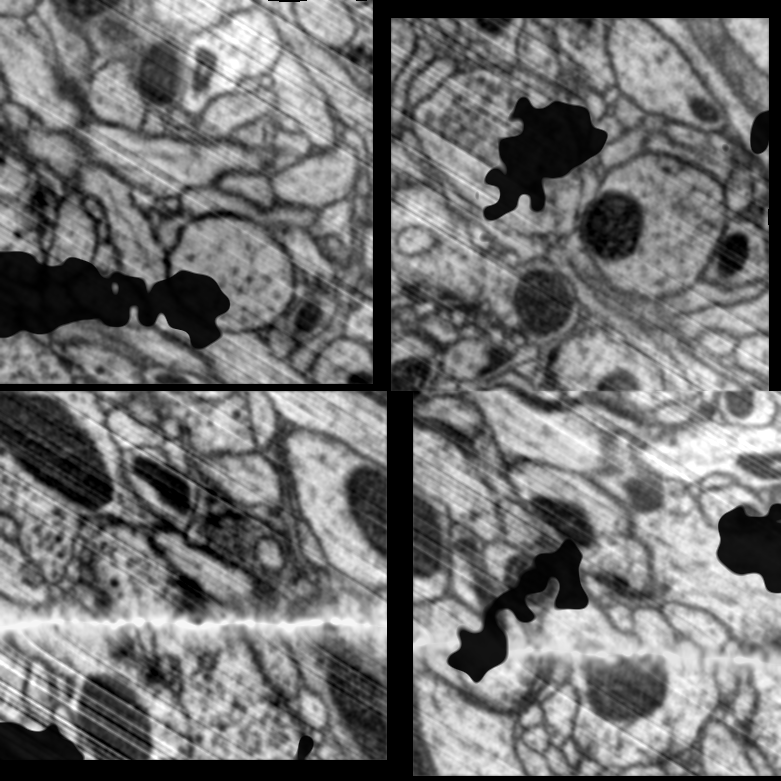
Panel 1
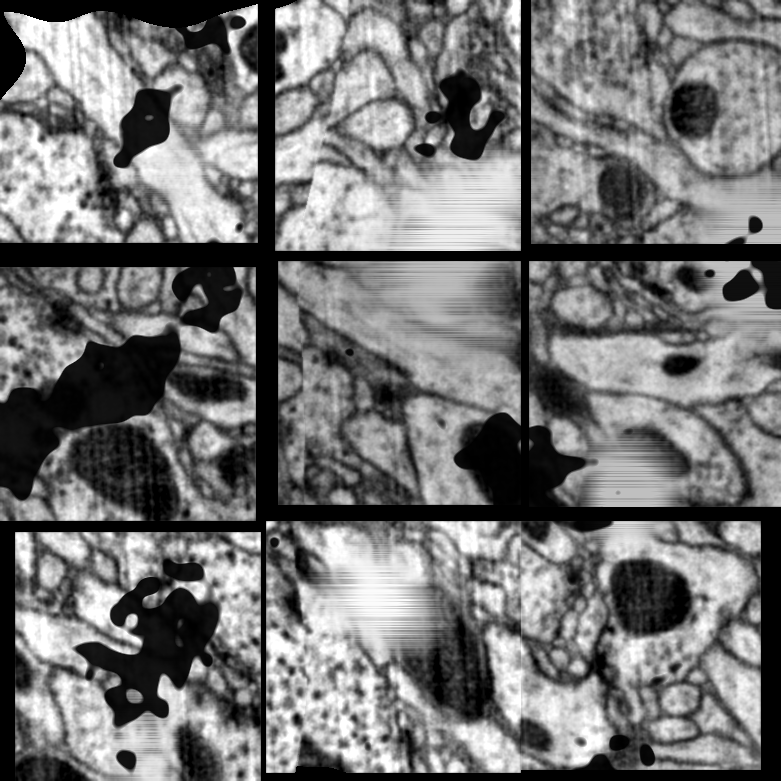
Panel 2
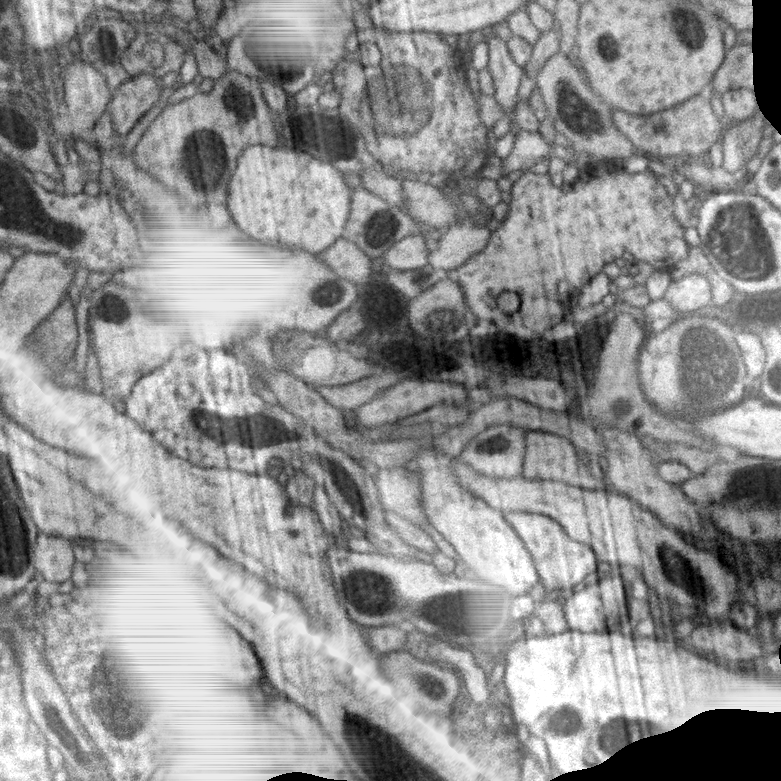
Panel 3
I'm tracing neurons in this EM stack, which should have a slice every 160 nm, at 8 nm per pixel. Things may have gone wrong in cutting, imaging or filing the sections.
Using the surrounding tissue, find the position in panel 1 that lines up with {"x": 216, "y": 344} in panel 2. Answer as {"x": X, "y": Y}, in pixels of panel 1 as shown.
{"x": 138, "y": 335}

